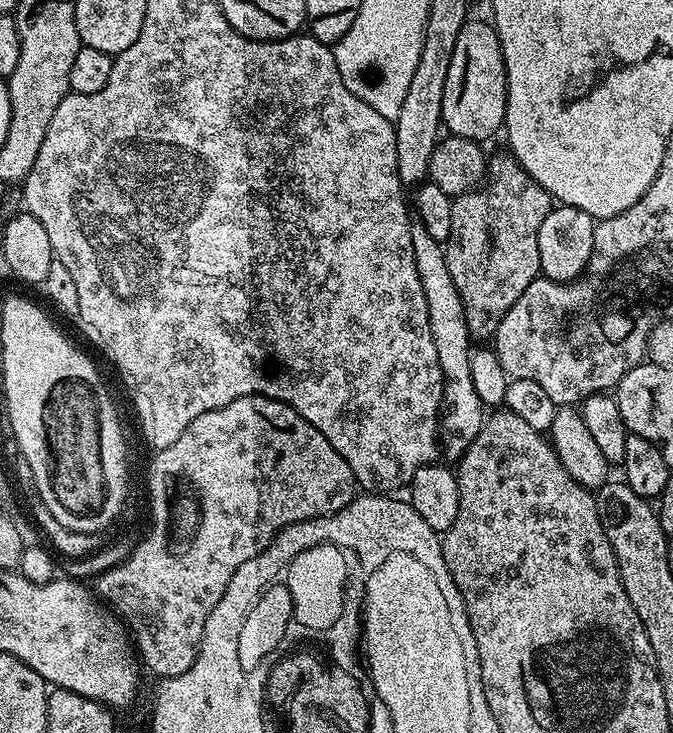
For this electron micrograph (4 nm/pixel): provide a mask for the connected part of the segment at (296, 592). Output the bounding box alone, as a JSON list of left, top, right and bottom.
[284,544,348,632]

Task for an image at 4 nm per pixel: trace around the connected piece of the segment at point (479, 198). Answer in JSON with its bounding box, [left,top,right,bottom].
[443,150,553,341]

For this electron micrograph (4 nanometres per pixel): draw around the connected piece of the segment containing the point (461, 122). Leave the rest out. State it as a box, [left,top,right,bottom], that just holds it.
[442,18,507,142]

